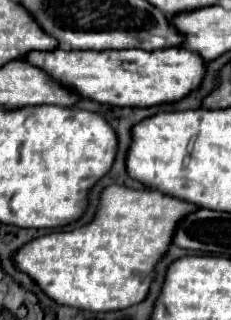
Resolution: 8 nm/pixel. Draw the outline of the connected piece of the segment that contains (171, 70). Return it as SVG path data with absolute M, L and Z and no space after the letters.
M188 49L164 51L32 51L28 63L44 69L54 81L78 91L82 99L118 107L154 107L176 103L196 91L206 75L206 61Z

